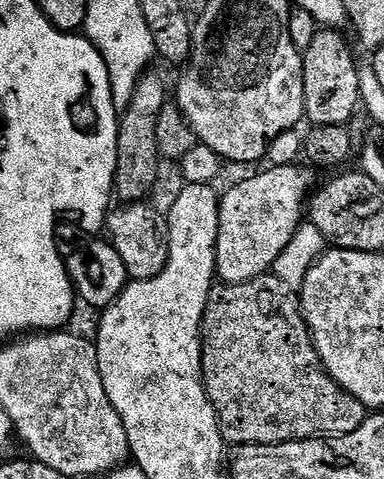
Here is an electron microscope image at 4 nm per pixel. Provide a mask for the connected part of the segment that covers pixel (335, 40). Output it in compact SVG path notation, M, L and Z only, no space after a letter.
M321 29L315 35L311 47L303 51L303 103L305 117L310 126L314 125L344 125L350 124L353 112L361 105L359 91L359 62L353 58L353 49L341 38L342 34L336 29Z

